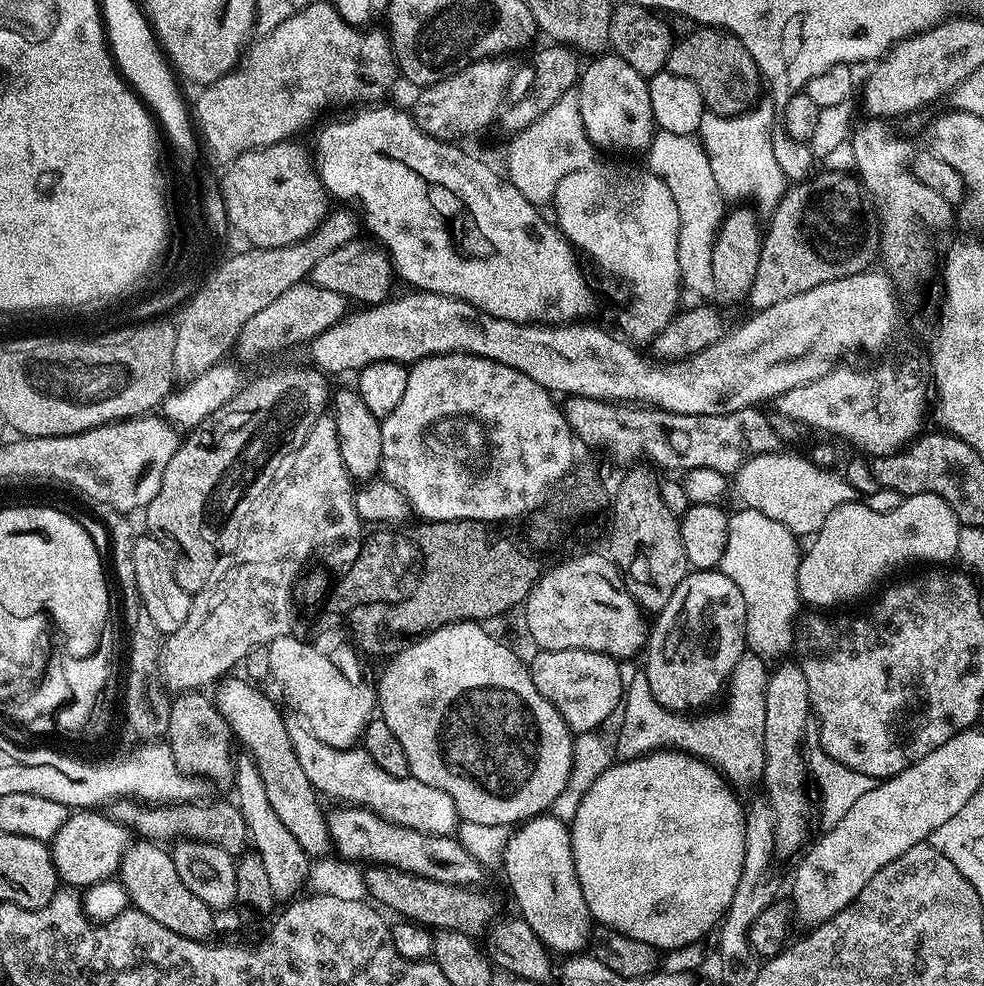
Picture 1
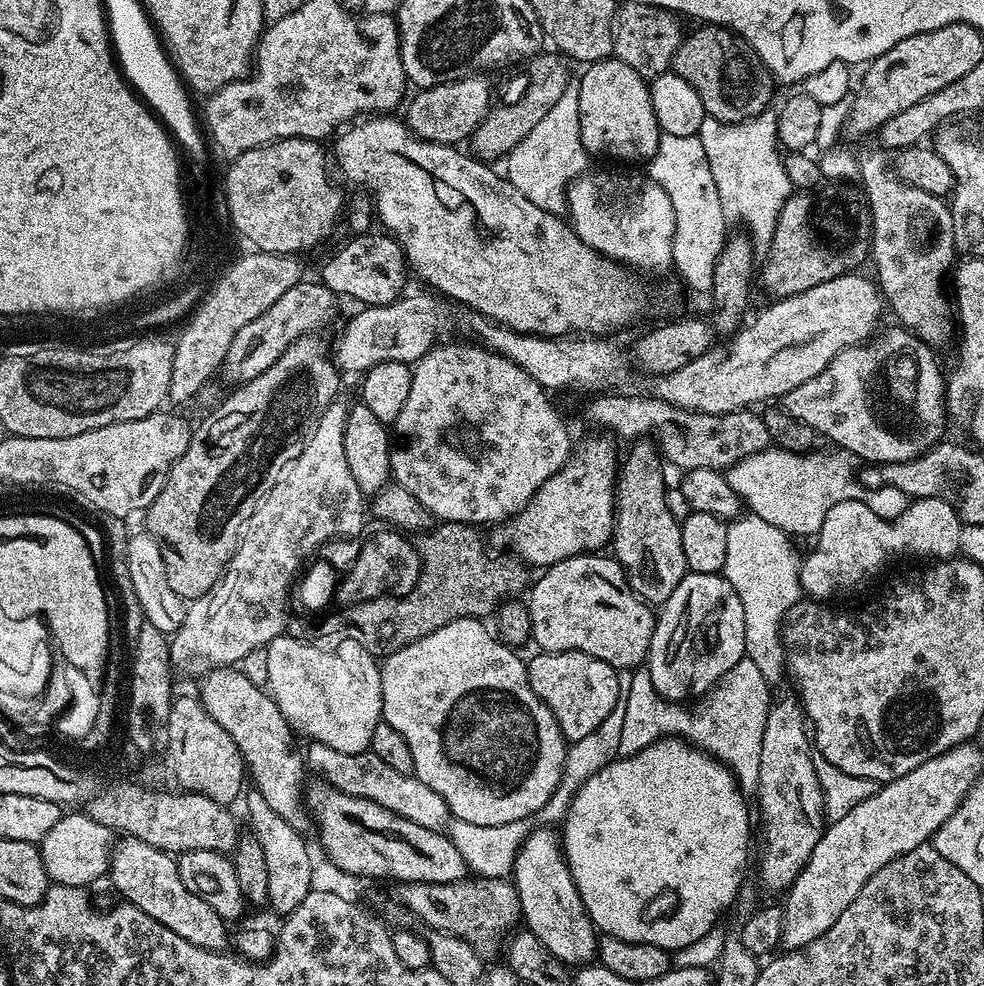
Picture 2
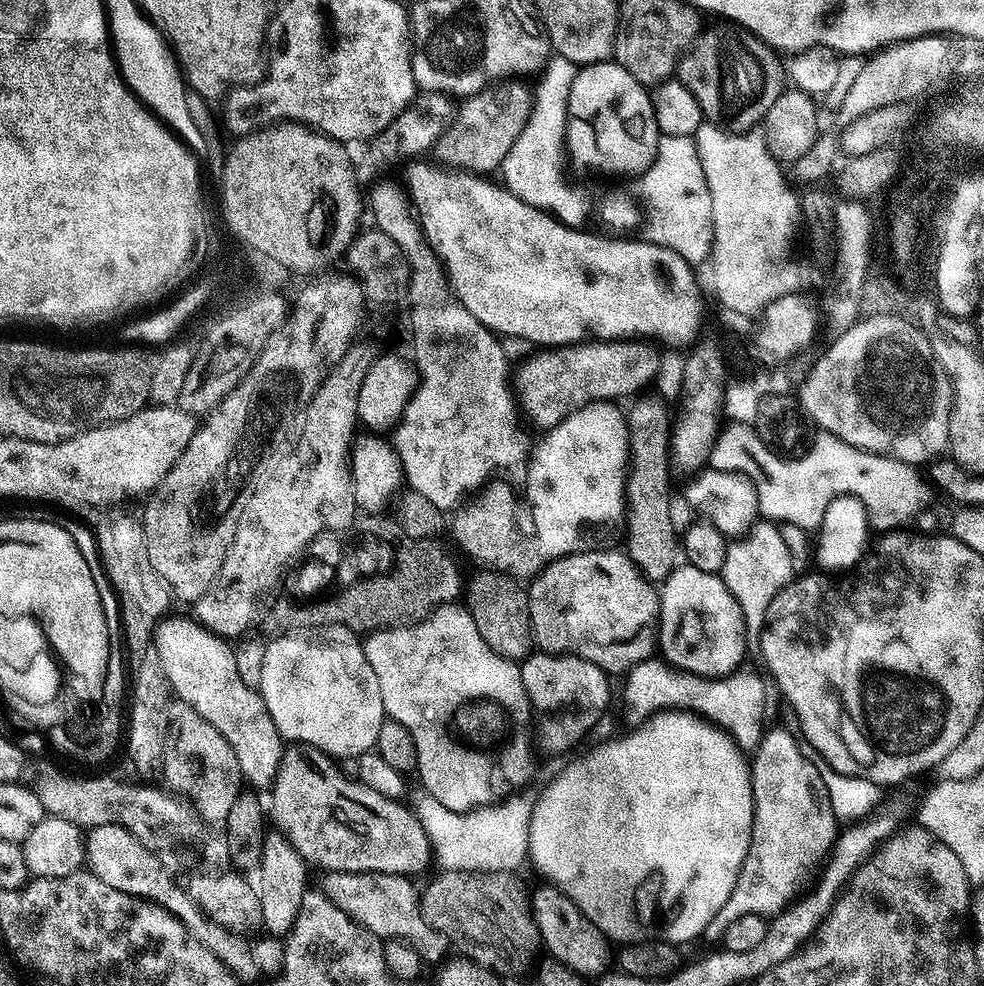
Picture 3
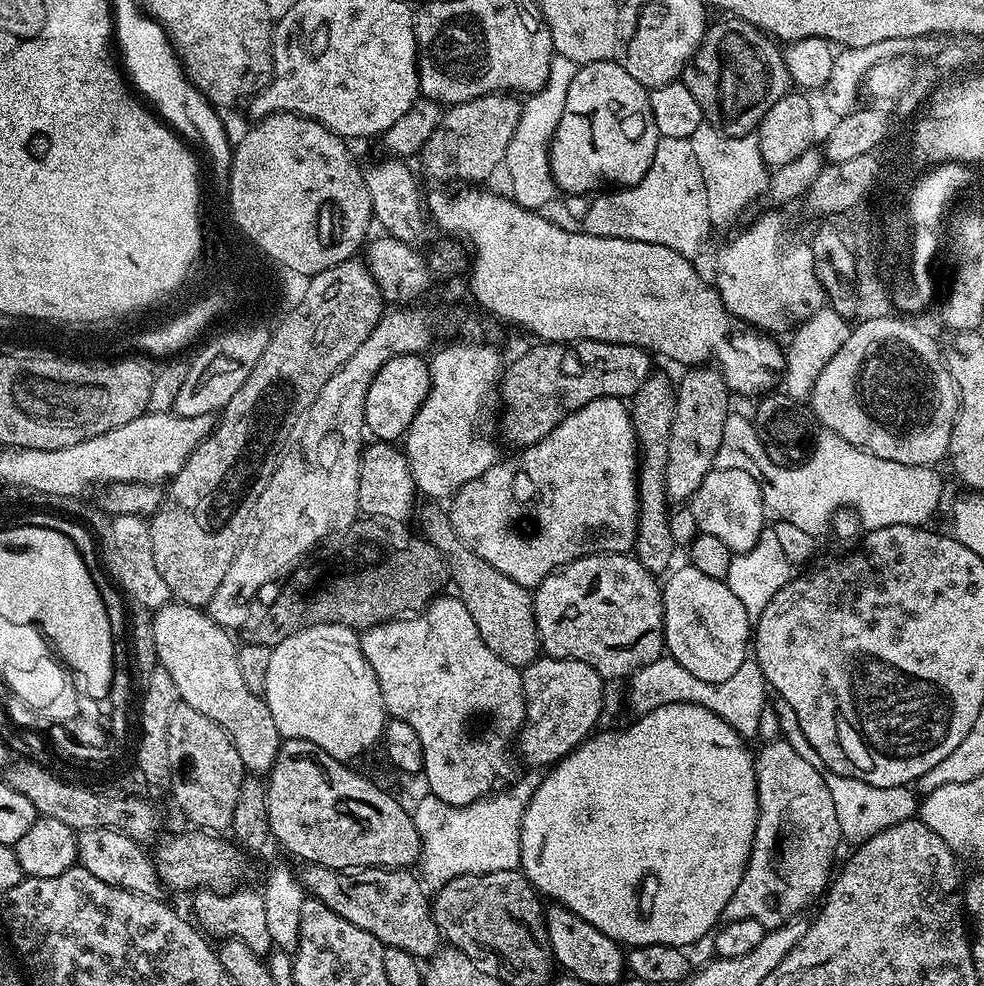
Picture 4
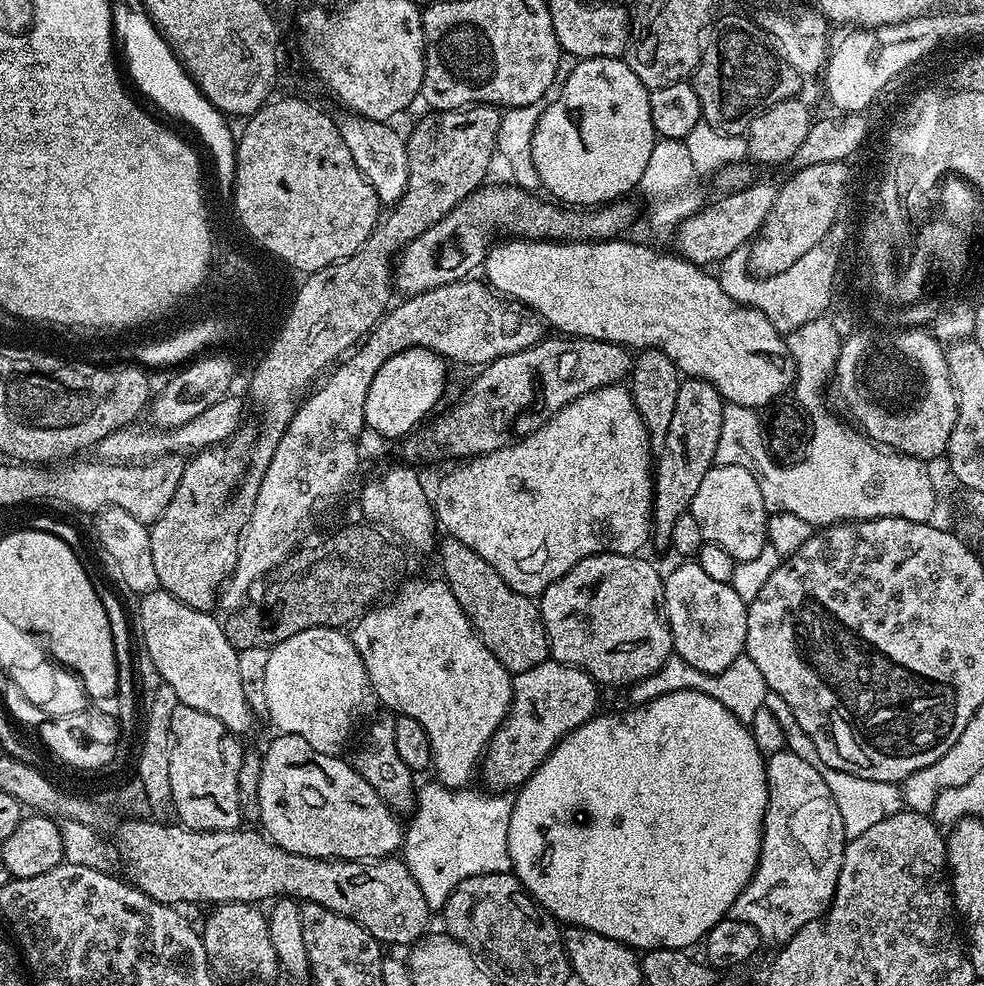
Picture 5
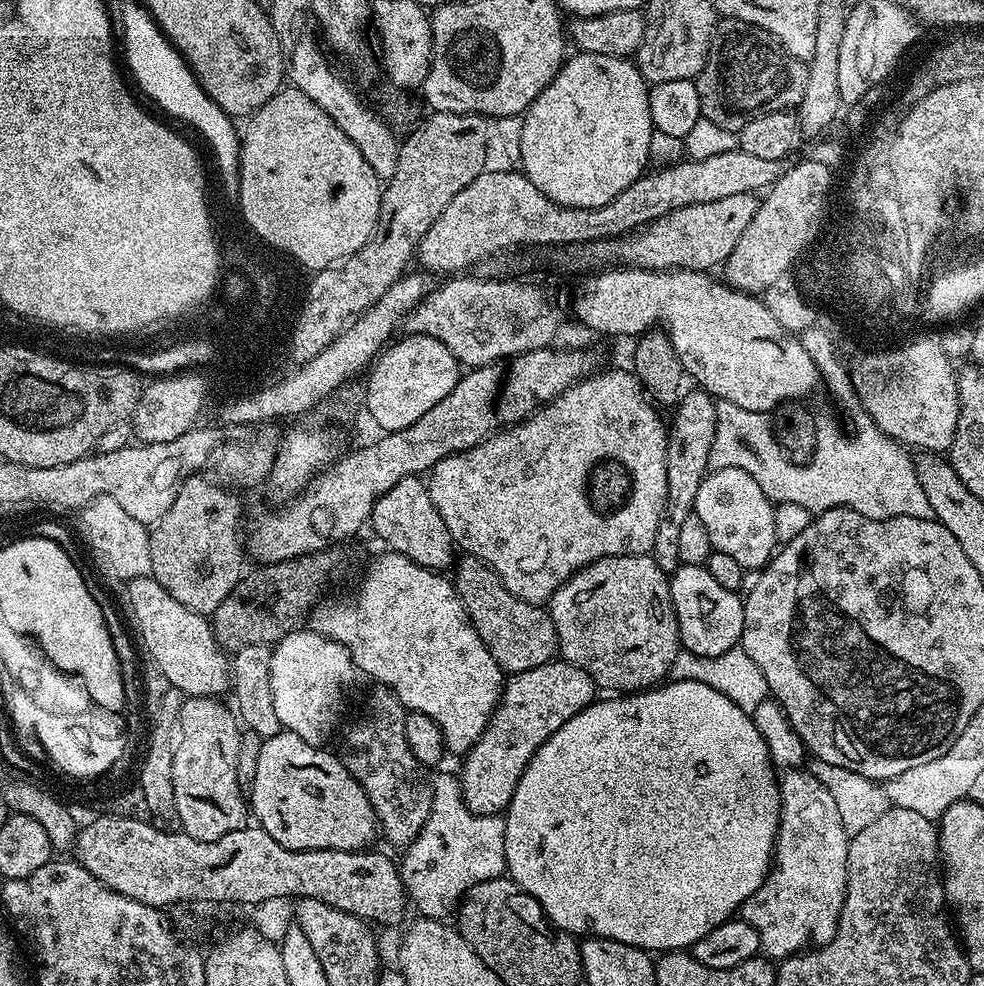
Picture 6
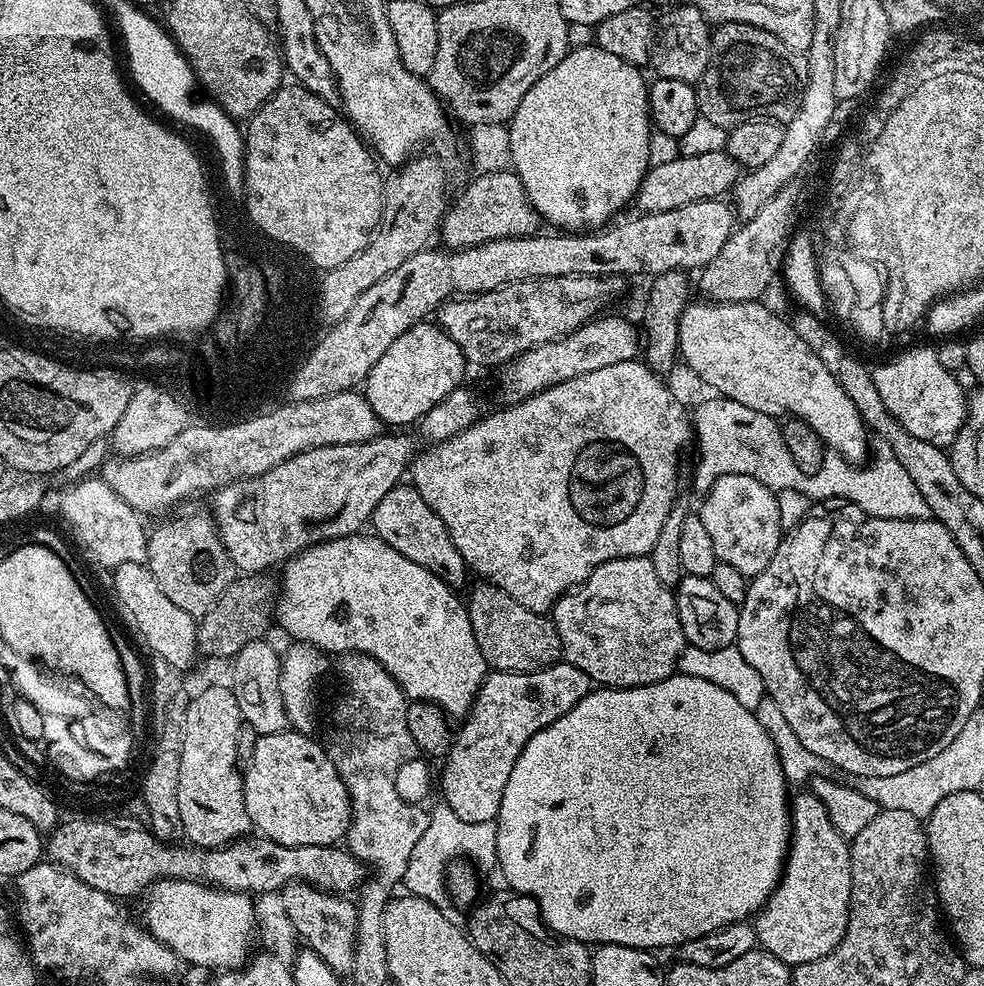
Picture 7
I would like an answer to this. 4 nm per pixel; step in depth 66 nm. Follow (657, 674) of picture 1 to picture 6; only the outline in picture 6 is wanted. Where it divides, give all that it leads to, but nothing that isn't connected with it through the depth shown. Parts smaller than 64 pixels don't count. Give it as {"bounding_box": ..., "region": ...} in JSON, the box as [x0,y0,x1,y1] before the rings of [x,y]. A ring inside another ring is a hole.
{"bounding_box":[671,564,744,655],"region":[[[681,564],[671,573],[672,605],[678,618],[680,643],[686,651],[696,655],[726,654],[740,643],[744,629],[744,601],[740,592],[731,592],[710,578],[707,567],[699,564]]]}

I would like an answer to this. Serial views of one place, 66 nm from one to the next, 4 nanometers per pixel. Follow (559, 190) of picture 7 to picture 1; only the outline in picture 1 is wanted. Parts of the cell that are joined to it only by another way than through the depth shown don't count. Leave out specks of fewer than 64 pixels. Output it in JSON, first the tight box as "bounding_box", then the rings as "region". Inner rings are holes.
{"bounding_box":[578,54,654,152],"region":[[[600,54],[583,65],[578,81],[578,106],[582,110],[582,126],[597,149],[613,148],[616,152],[636,152],[647,149],[654,135],[654,121],[650,110],[648,80],[615,54]]]}

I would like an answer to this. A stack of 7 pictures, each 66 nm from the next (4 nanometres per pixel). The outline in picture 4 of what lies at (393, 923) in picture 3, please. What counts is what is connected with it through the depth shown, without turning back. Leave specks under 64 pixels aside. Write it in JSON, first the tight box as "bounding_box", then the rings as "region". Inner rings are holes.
{"bounding_box":[299,864,442,958],"region":[[[304,864],[302,870],[299,878],[305,893],[330,906],[346,922],[354,922],[354,926],[366,930],[366,934],[374,934],[380,944],[406,950],[417,958],[431,958],[440,951],[442,937],[432,920],[429,893],[415,875],[411,876],[411,871],[402,868],[341,870],[321,864]]]}

